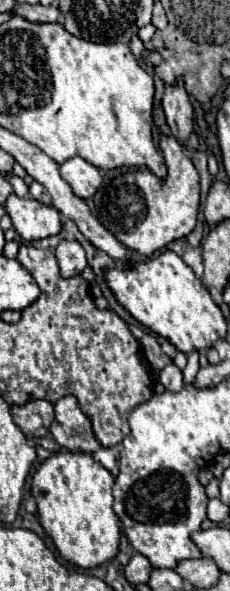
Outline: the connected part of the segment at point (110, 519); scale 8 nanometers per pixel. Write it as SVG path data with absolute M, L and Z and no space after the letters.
M56 453L36 471L32 495L38 501L38 521L66 561L88 569L116 557L122 523L112 509L112 485L112 473L88 453Z

